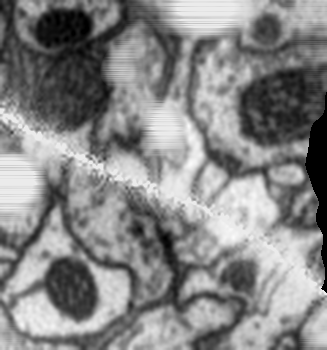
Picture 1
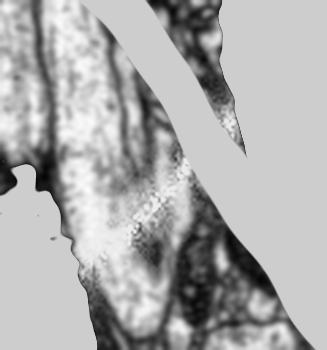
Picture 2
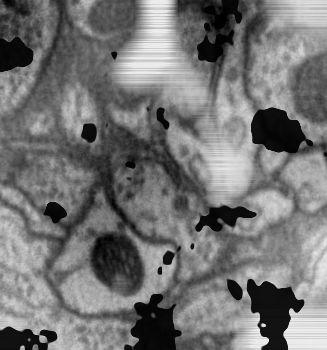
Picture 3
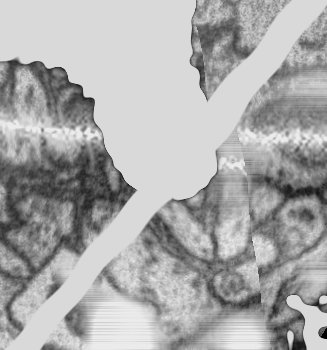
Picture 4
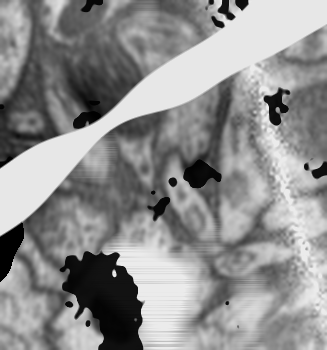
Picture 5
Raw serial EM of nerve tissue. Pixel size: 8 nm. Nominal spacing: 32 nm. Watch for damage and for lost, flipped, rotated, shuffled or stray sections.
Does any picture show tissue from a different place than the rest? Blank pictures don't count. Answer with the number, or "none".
2

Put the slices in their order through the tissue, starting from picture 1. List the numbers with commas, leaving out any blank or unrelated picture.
1, 3, 5, 4

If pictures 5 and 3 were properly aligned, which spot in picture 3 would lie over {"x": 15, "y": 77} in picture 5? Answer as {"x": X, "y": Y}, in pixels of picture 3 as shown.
{"x": 36, "y": 71}

